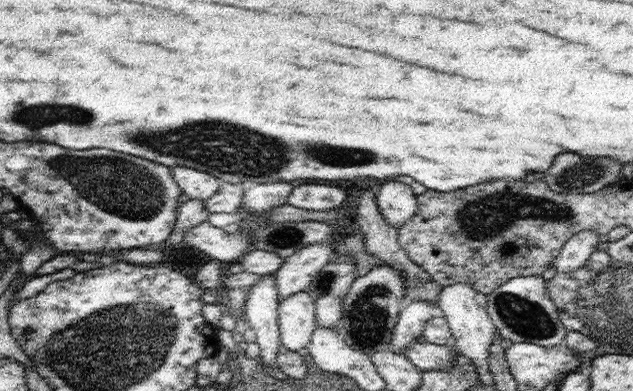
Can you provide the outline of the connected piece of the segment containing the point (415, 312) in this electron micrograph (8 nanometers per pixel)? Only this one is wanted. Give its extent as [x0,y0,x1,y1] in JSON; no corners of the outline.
[390,300,439,350]

